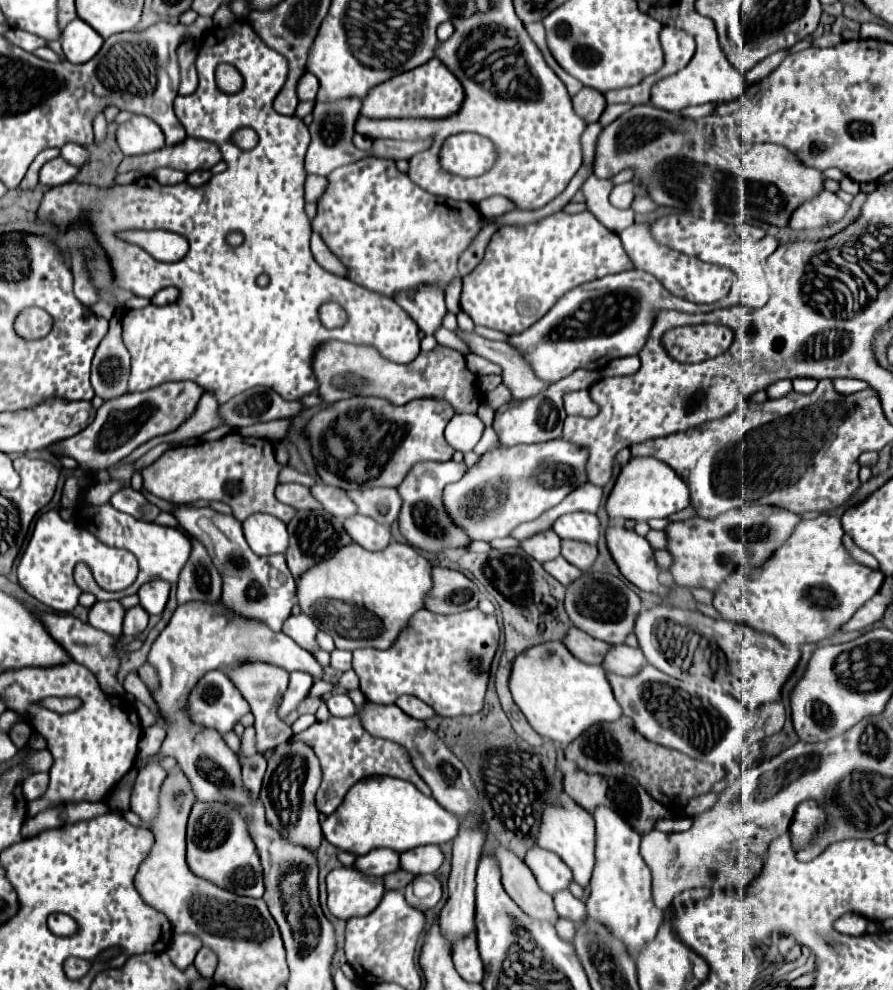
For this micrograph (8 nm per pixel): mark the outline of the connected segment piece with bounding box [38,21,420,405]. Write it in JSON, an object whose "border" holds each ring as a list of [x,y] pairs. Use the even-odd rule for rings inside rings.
{"border":[[[234,21],[232,25],[228,25],[228,27],[224,27],[224,29],[222,29],[222,27],[214,27],[214,29],[210,29],[210,31],[206,33],[206,37],[202,39],[202,45],[200,45],[200,49],[198,49],[196,69],[198,69],[198,75],[200,75],[200,85],[198,85],[198,89],[196,89],[192,95],[176,97],[176,99],[174,99],[174,111],[176,111],[176,117],[180,119],[182,127],[186,129],[186,135],[188,135],[188,137],[204,139],[204,141],[216,143],[216,145],[220,147],[222,157],[224,157],[224,161],[228,163],[228,169],[226,169],[224,173],[214,175],[206,185],[200,187],[191,187],[186,182],[162,186],[150,175],[141,177],[131,184],[118,185],[118,187],[114,187],[114,189],[96,189],[96,187],[90,187],[90,185],[66,183],[66,185],[60,185],[60,187],[52,187],[52,189],[44,195],[42,205],[40,205],[40,211],[38,211],[38,215],[40,215],[42,219],[52,219],[58,227],[68,227],[68,225],[70,225],[72,221],[76,221],[78,217],[88,215],[88,219],[92,221],[92,227],[94,227],[94,231],[96,231],[96,235],[98,235],[98,239],[100,239],[100,243],[102,243],[102,247],[106,249],[106,253],[108,253],[108,257],[110,257],[110,261],[112,261],[112,267],[114,267],[114,273],[116,273],[116,285],[118,285],[118,287],[128,289],[128,291],[132,291],[134,295],[140,295],[140,297],[154,297],[160,289],[170,287],[170,285],[176,287],[176,289],[180,291],[178,301],[172,303],[172,305],[158,307],[150,303],[150,305],[143,309],[127,310],[124,314],[122,319],[122,337],[124,343],[126,343],[126,347],[128,347],[128,351],[130,351],[130,355],[132,355],[132,371],[130,371],[130,379],[128,379],[128,391],[148,391],[148,389],[152,389],[152,387],[156,387],[156,385],[162,385],[162,383],[166,383],[166,381],[184,381],[184,379],[188,379],[188,381],[198,383],[204,391],[212,393],[212,395],[218,399],[220,405],[224,405],[224,401],[230,401],[234,395],[240,395],[242,391],[246,391],[246,389],[250,389],[250,387],[256,387],[256,385],[266,385],[266,387],[278,391],[278,393],[282,395],[282,399],[286,399],[286,401],[300,401],[302,397],[312,395],[312,393],[318,391],[318,383],[314,383],[314,373],[312,373],[314,351],[316,351],[322,343],[332,341],[332,339],[344,341],[344,343],[354,343],[354,345],[370,345],[370,347],[376,347],[376,349],[382,353],[382,357],[386,357],[388,361],[394,361],[394,363],[410,363],[410,361],[414,361],[414,357],[420,353],[418,325],[414,323],[414,319],[408,317],[408,313],[406,313],[396,301],[392,301],[390,297],[380,297],[378,293],[372,293],[372,291],[368,291],[368,289],[364,289],[364,287],[360,287],[360,285],[348,281],[346,277],[338,277],[338,275],[334,275],[334,273],[328,273],[326,269],[322,269],[322,267],[314,261],[314,257],[312,257],[312,253],[310,253],[310,231],[312,231],[312,227],[310,227],[310,221],[308,221],[306,211],[304,211],[304,205],[306,205],[306,203],[304,203],[304,183],[306,183],[306,171],[304,171],[304,155],[306,155],[306,151],[304,151],[304,139],[306,139],[306,149],[308,149],[310,133],[308,133],[308,127],[304,125],[304,121],[302,121],[300,117],[296,117],[296,115],[294,115],[294,117],[288,117],[288,127],[286,127],[286,115],[280,115],[280,113],[276,113],[276,111],[272,109],[272,101],[274,101],[276,93],[284,87],[286,77],[288,77],[288,59],[286,59],[284,55],[280,55],[278,51],[270,49],[270,47],[254,33],[254,29],[252,29],[250,23],[246,23],[246,21]],[[220,63],[230,63],[230,65],[234,65],[234,67],[240,71],[240,75],[244,77],[243,89],[240,89],[238,93],[234,93],[234,95],[220,93],[220,89],[216,87],[216,83],[214,83],[214,71],[216,71],[216,67],[218,67]],[[242,127],[254,129],[254,131],[258,133],[258,137],[260,137],[258,145],[256,145],[254,149],[250,149],[250,151],[242,151],[242,149],[240,149],[238,145],[234,145],[234,141],[232,141],[232,135],[234,135],[238,129],[242,129]],[[128,229],[166,229],[166,231],[174,231],[174,233],[178,233],[178,235],[182,235],[182,237],[188,239],[190,251],[188,251],[188,255],[186,255],[184,259],[180,259],[180,261],[176,261],[176,263],[160,263],[160,261],[152,259],[142,247],[132,245],[132,243],[126,243],[126,241],[122,241],[122,239],[116,237],[116,233],[128,231]],[[230,231],[240,231],[240,233],[244,235],[244,243],[242,243],[240,247],[230,247],[230,245],[226,243],[226,235],[228,235]],[[262,273],[266,273],[266,275],[270,277],[270,283],[268,283],[266,287],[258,287],[258,285],[256,285],[256,279],[258,279],[258,275],[262,275]],[[326,301],[336,301],[336,303],[340,303],[340,305],[346,309],[346,313],[348,313],[348,323],[346,323],[344,327],[340,327],[340,329],[326,329],[326,327],[322,327],[322,323],[320,323],[320,319],[318,319],[318,307],[320,307],[322,303],[326,303]]]}

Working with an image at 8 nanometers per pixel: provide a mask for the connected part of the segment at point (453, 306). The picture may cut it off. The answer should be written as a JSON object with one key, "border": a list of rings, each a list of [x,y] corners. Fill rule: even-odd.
{"border":[[[456,281],[456,285],[452,285],[452,289],[448,289],[448,293],[446,293],[446,305],[448,305],[448,309],[452,313],[460,311],[460,305],[458,305],[458,301],[460,301],[460,289],[462,289],[462,281]]]}

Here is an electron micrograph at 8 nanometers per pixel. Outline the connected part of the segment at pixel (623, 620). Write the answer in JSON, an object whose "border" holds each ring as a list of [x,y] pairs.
{"border":[[[586,571],[582,573],[580,581],[574,581],[566,587],[564,607],[574,627],[610,645],[622,645],[626,637],[634,633],[634,623],[640,613],[640,597],[630,587],[626,587],[622,579],[614,575]]]}

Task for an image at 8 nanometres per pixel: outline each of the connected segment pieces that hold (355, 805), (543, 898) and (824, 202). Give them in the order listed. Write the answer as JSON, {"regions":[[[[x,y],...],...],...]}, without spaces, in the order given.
{"regions":[[[[369,777],[350,787],[342,805],[322,821],[322,833],[332,845],[354,855],[366,855],[378,847],[390,847],[398,853],[404,853],[420,845],[430,845],[430,843],[442,845],[452,841],[458,833],[458,825],[460,821],[456,815],[446,811],[434,797],[426,797],[424,793],[420,793],[412,783],[394,777]]],[[[502,845],[496,849],[496,853],[500,853],[502,885],[510,899],[532,919],[556,923],[558,913],[554,909],[554,901],[538,887],[536,877],[528,865],[514,853],[508,853]]],[[[824,191],[814,201],[804,203],[796,209],[796,215],[792,215],[790,219],[790,227],[794,231],[826,227],[830,223],[840,221],[846,215],[846,211],[848,211],[848,205],[838,195]]]]}

